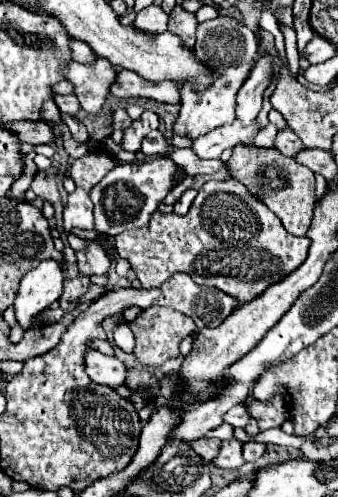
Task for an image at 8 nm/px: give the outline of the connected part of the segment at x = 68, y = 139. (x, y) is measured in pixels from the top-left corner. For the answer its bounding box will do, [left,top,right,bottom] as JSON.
[55,123,88,159]

